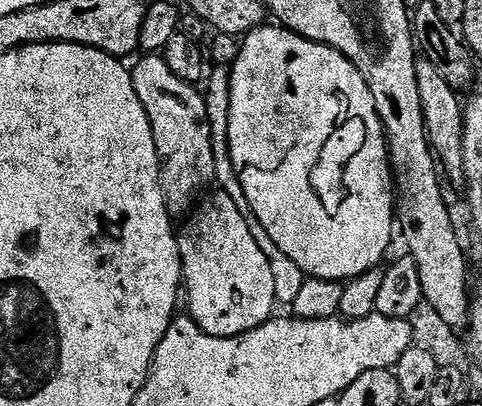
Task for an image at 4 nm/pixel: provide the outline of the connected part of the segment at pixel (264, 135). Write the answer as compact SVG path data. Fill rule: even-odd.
M262 25L251 32L251 38L245 37L240 40L240 51L238 59L234 61L231 70L227 75L227 82L231 89L231 109L229 110L229 124L227 125L227 148L230 153L231 165L238 175L239 185L242 186L243 193L250 203L250 209L254 216L259 219L260 225L266 229L267 234L275 241L279 247L292 261L295 261L299 269L305 272L306 276L315 279L331 279L338 281L348 281L366 275L367 272L382 266L385 254L389 251L389 246L395 239L395 188L393 185L393 168L389 157L389 149L385 138L385 127L381 124L381 118L375 105L375 97L371 97L371 89L367 89L367 81L355 69L355 65L343 53L339 53L334 47L328 47L322 43L316 43L310 39L305 39L301 35L290 31L288 27L280 25ZM339 119L365 119L365 129L367 137L361 145L359 151L349 151L345 153L345 161L339 165L341 167L341 177L335 181L333 177L327 177L327 165L319 163L323 157L319 157L319 139L321 129L331 129L329 123L337 123Z

